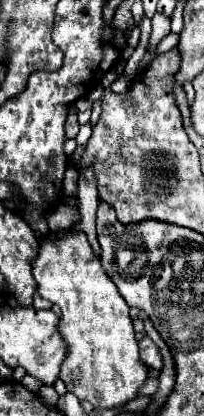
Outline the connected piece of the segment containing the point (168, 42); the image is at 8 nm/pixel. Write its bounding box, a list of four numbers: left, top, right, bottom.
[155,33,180,54]

